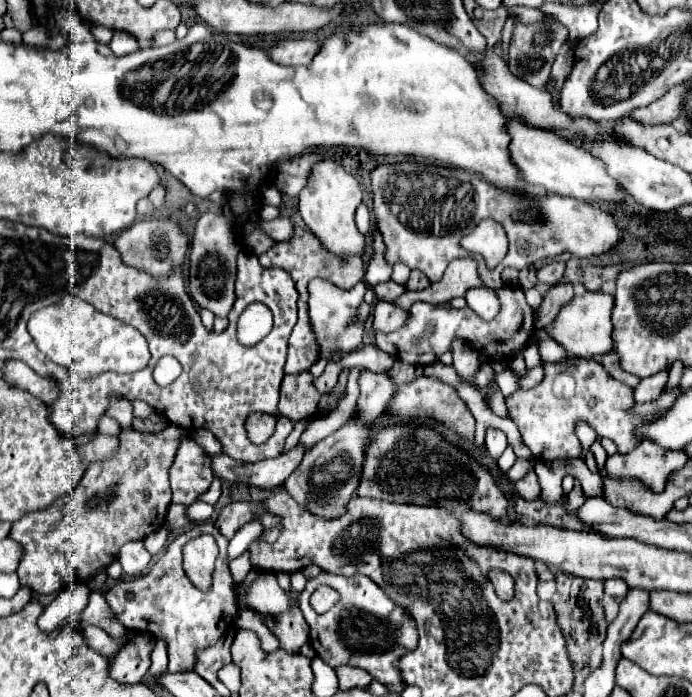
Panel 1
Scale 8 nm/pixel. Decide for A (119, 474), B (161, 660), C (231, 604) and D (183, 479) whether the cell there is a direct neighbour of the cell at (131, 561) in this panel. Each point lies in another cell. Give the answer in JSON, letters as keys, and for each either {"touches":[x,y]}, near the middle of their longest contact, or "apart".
{"A":{"touches":[126,543]},"B":"apart","C":{"touches":[143,572]},"D":"apart"}

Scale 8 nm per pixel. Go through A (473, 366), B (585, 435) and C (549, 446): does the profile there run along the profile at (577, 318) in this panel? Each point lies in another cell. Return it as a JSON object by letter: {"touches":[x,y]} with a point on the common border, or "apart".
{"A":"apart","B":"apart","C":{"touches":[584,358]}}

